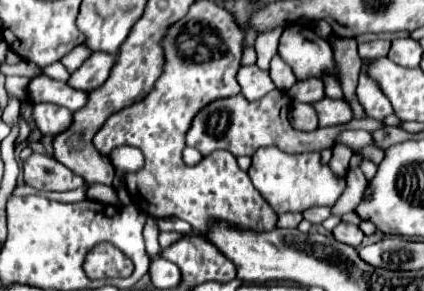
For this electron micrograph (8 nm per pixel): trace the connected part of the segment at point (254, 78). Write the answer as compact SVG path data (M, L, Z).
M257 65L241 67L237 73L237 81L241 85L241 93L249 101L257 101L275 89L275 83L271 81L269 73L261 71Z

